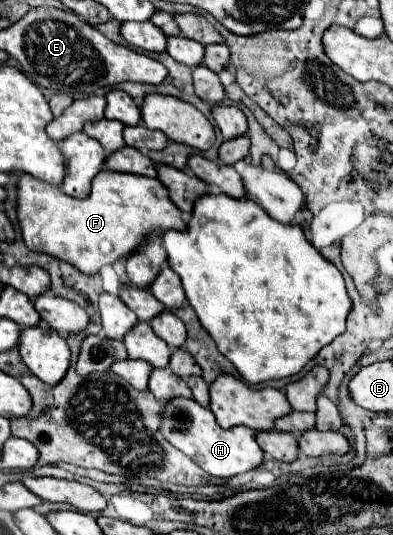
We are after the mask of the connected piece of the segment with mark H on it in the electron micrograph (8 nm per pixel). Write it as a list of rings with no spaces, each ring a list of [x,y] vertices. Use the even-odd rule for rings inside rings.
[[[177,397],[165,403],[161,433],[169,443],[181,449],[187,457],[191,457],[203,471],[213,477],[229,479],[233,475],[257,469],[263,463],[263,451],[255,441],[255,431],[251,431],[249,427],[221,429],[213,419],[213,413],[193,399]]]

